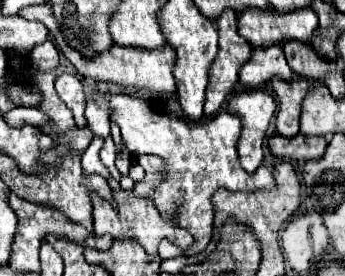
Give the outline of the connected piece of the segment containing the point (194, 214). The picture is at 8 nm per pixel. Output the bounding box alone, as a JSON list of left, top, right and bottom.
[104,95,275,259]

